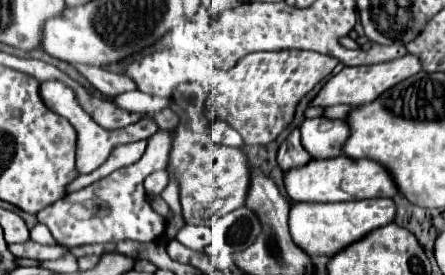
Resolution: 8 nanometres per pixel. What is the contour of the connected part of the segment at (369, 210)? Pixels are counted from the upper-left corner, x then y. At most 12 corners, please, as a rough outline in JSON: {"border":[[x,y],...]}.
{"border":[[391,198],[296,203],[290,235],[336,255],[394,221]]}

